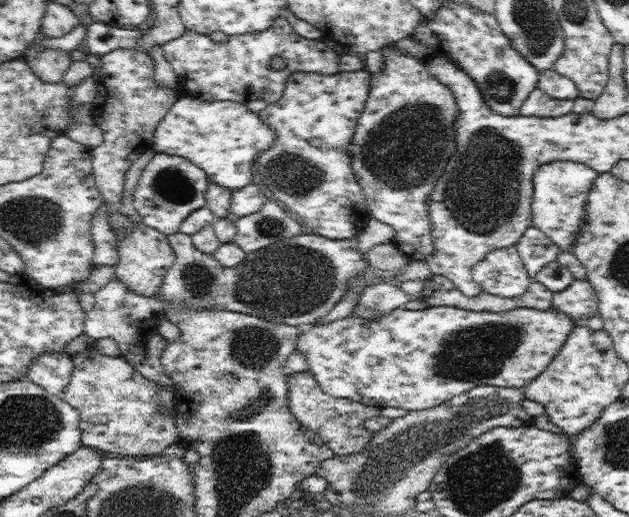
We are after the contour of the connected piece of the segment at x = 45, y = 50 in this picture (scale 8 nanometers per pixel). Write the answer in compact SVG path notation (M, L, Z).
M41 29L37 38L29 43L28 49L25 49L21 58L42 81L62 82L66 70L73 61L71 52L46 47L43 45L45 37L46 35Z

